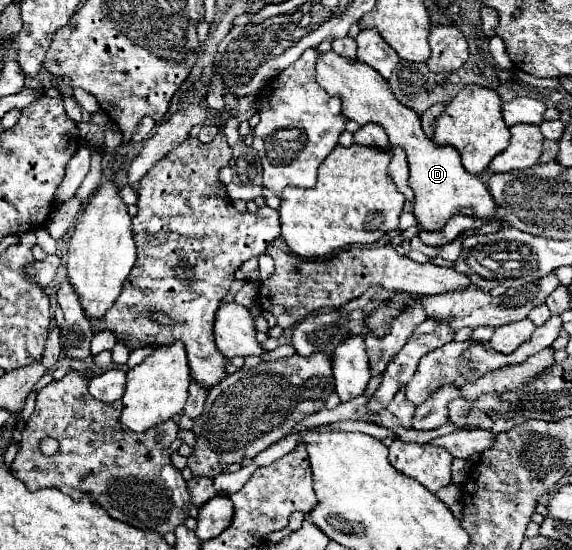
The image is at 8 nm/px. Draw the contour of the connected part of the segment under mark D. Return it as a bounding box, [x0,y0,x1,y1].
[316,50,496,232]

